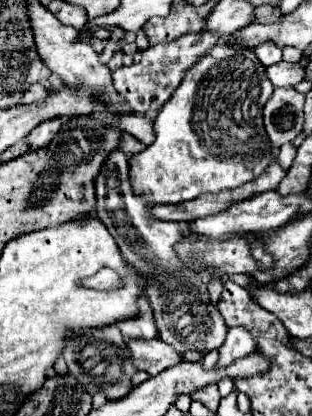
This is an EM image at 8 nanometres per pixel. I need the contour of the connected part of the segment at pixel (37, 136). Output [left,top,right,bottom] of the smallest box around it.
[27,118,61,150]

